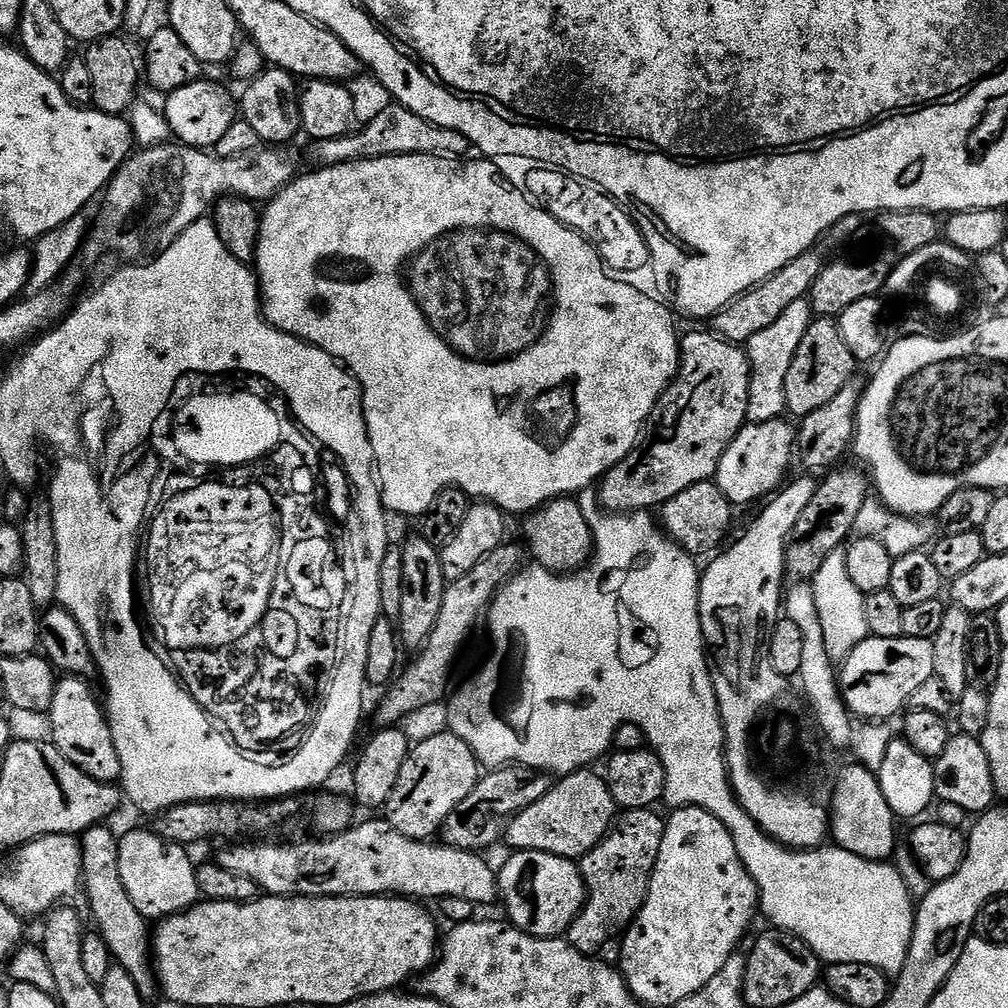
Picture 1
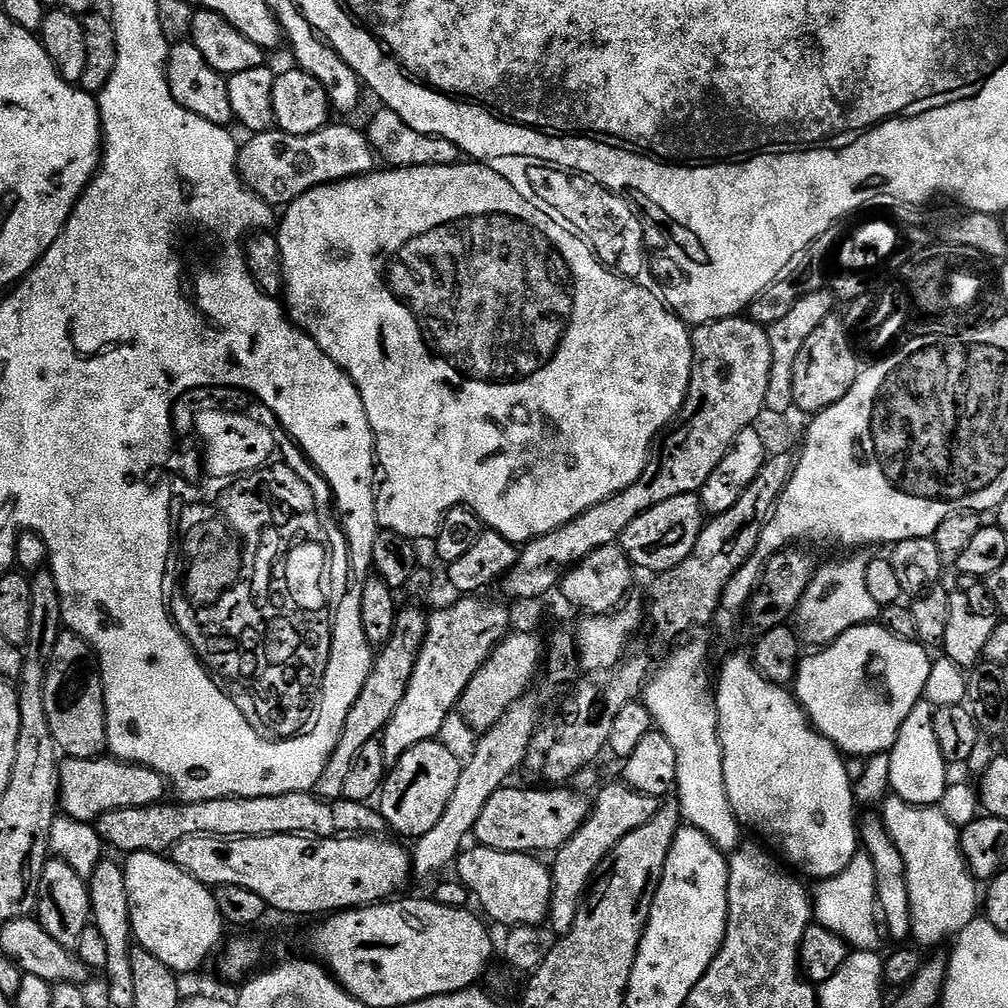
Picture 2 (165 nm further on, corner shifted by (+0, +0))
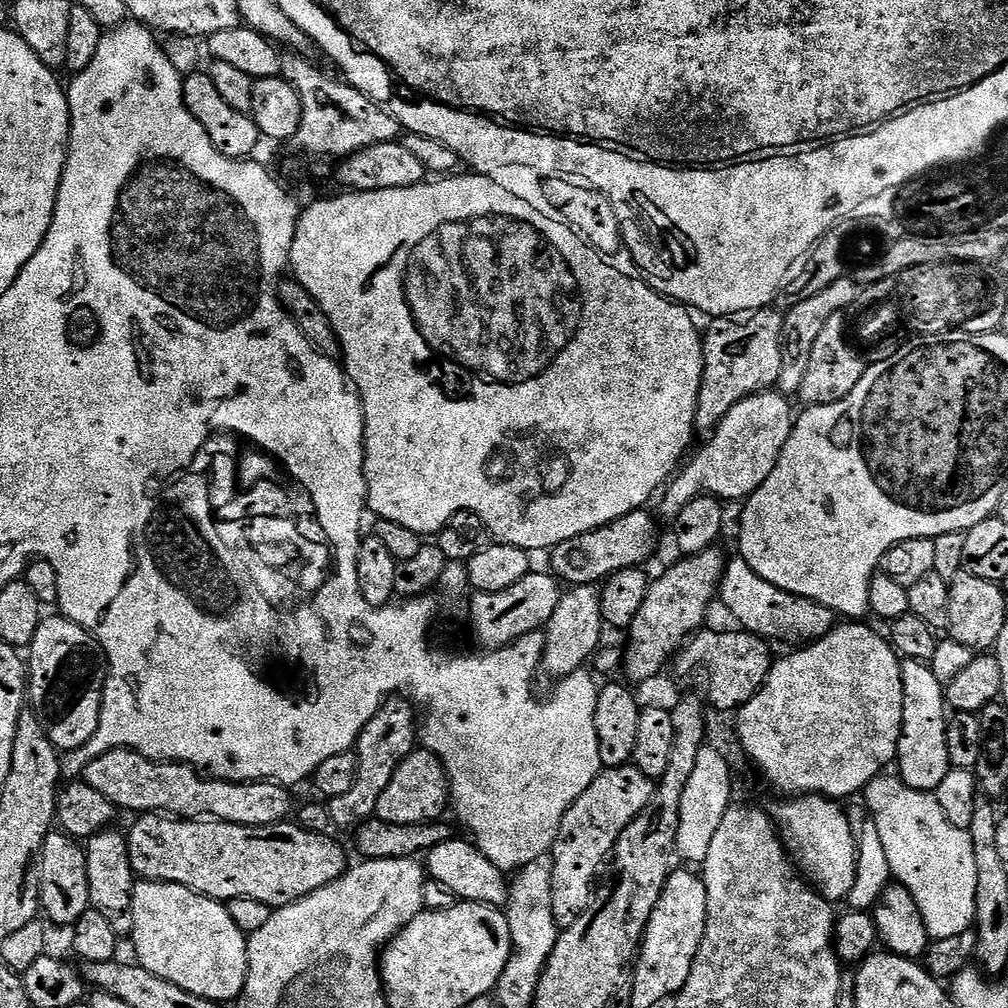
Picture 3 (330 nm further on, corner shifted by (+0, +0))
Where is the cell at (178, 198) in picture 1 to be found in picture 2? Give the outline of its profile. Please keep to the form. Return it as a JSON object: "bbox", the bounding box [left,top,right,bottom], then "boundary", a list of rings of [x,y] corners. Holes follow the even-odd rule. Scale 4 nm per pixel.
{"bbox":[236,122,378,206],"boundary":[[[332,122],[327,128],[318,130],[314,134],[302,134],[301,136],[286,134],[279,130],[269,130],[249,135],[247,138],[249,140],[245,144],[243,141],[242,147],[239,149],[236,167],[240,170],[244,186],[273,206],[287,206],[302,194],[315,188],[321,188],[323,184],[337,184],[339,180],[367,176],[378,164],[376,149],[373,148],[367,135],[361,129],[359,132],[358,129],[351,128],[348,124]]]}

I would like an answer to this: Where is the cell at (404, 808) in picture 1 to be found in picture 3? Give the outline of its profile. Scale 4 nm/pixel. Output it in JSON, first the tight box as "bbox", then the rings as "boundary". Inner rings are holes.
{"bbox":[376,750,449,824],"boundary":[[[417,750],[406,757],[402,766],[398,766],[398,770],[394,770],[394,778],[390,778],[390,786],[386,786],[386,790],[382,790],[382,798],[378,798],[376,816],[386,822],[398,822],[399,824],[430,824],[443,817],[440,815],[443,814],[444,807],[447,809],[449,804],[448,775],[444,773],[442,762],[430,751]]]}

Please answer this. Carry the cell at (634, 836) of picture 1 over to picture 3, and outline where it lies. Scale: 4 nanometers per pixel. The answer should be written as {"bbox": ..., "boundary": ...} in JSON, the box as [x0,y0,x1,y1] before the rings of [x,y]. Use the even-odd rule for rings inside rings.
{"bbox":[550,764,655,930],"boundary":[[[623,764],[621,768],[604,768],[566,810],[550,853],[554,862],[554,922],[562,930],[574,926],[574,922],[578,922],[578,918],[582,918],[582,914],[592,904],[592,883],[596,880],[596,871],[603,864],[605,867],[606,861],[616,850],[622,830],[626,830],[626,826],[630,826],[630,822],[634,822],[634,818],[638,818],[638,814],[646,810],[655,789],[653,780],[632,764]]]}

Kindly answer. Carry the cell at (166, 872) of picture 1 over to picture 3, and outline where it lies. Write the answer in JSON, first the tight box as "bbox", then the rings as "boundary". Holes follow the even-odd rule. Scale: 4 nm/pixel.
{"bbox":[130,880,248,1001],"boundary":[[[140,880],[134,886],[134,930],[130,943],[136,951],[135,963],[150,970],[150,974],[158,974],[158,978],[166,978],[166,982],[174,982],[174,986],[182,986],[182,990],[202,998],[239,1001],[248,973],[248,936],[234,926],[234,918],[230,918],[221,901],[212,900],[186,886]]]}

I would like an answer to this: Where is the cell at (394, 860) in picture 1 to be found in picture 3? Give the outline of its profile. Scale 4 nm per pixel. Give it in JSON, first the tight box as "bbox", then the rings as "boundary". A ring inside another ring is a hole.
{"bbox":[127,814,350,909],"boundary":[[[140,814],[135,817],[132,829],[127,829],[130,866],[140,880],[170,882],[194,889],[212,900],[227,902],[234,898],[254,898],[266,902],[272,909],[284,908],[322,890],[337,880],[349,867],[350,860],[331,840],[331,835],[308,832],[296,822],[281,822],[255,828],[227,824],[221,820],[182,820],[167,814]]]}

